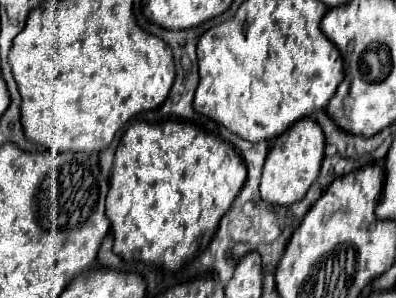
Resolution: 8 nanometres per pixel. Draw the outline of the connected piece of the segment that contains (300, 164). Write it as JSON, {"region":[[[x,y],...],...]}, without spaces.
{"region":[[[302,118],[298,124],[292,124],[282,136],[272,140],[270,152],[264,162],[262,180],[260,180],[260,196],[268,204],[278,206],[290,206],[298,200],[302,200],[308,192],[308,188],[314,184],[314,180],[320,174],[320,164],[324,158],[324,132],[312,118]]]}

